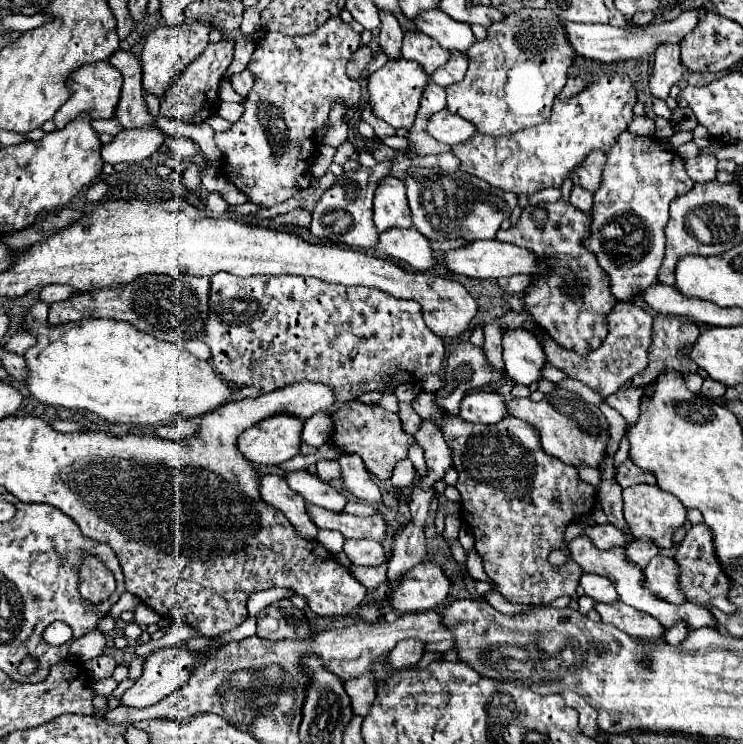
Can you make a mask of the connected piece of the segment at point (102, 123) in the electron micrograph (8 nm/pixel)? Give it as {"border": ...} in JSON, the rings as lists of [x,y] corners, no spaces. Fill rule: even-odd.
{"border":[[[116,118],[109,120],[92,120],[91,125],[98,133],[108,133],[113,136],[123,130]]]}

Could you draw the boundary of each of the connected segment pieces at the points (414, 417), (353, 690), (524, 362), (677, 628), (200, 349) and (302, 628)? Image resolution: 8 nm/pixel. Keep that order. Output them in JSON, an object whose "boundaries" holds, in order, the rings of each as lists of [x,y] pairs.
{"boundaries":[[[[401,402],[399,404],[398,416],[402,427],[407,433],[415,433],[421,425],[421,417],[414,411],[411,404]]],[[[365,674],[359,678],[349,678],[345,684],[345,690],[351,698],[353,704],[353,712],[367,716],[367,712],[371,710],[371,704],[375,700],[375,684],[373,684],[373,676]]],[[[525,328],[507,330],[503,336],[503,362],[507,376],[523,386],[531,386],[543,378],[547,356],[541,342]]],[[[675,624],[667,634],[665,634],[665,640],[673,646],[679,646],[683,640],[687,638],[687,628],[685,624]]],[[[193,340],[193,342],[183,342],[181,344],[185,350],[189,350],[193,356],[201,358],[201,360],[211,360],[211,352],[209,352],[209,346],[201,340]]],[[[289,598],[269,604],[257,614],[257,636],[267,640],[311,638],[303,610],[297,610]]]]}

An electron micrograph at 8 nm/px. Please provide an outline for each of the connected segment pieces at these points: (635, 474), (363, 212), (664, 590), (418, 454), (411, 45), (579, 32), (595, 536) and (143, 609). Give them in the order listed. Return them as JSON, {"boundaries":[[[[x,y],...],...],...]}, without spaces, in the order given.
{"boundaries":[[[[625,460],[619,466],[615,480],[621,488],[635,486],[635,484],[655,484],[655,476],[651,472],[645,472],[641,468],[637,468],[637,464],[633,464],[633,460]]],[[[377,164],[375,168],[359,168],[357,172],[345,172],[345,176],[329,188],[313,210],[311,234],[319,240],[341,244],[353,250],[367,250],[377,246],[377,228],[373,224],[373,192],[383,176],[389,174],[389,164]]],[[[655,556],[645,572],[645,586],[655,596],[661,596],[661,600],[669,600],[669,604],[683,604],[685,596],[677,590],[677,576],[679,568],[673,558],[667,556]]],[[[409,450],[408,459],[413,463],[416,471],[421,477],[426,476],[427,468],[423,450]]],[[[405,32],[401,54],[403,54],[403,58],[417,62],[425,70],[425,74],[429,74],[429,76],[437,68],[445,66],[449,56],[451,56],[433,38],[425,36],[421,32]]],[[[687,10],[683,12],[679,18],[675,20],[659,20],[655,24],[649,24],[645,28],[615,28],[609,24],[571,24],[571,22],[563,22],[563,30],[567,36],[567,42],[571,44],[571,48],[575,50],[575,54],[591,58],[591,60],[599,60],[599,62],[621,62],[621,60],[635,60],[641,56],[655,56],[655,50],[661,44],[679,44],[681,38],[689,32],[693,32],[693,28],[697,28],[697,20],[699,20],[701,10]]],[[[613,524],[589,526],[583,534],[589,536],[593,540],[593,544],[601,550],[609,550],[609,548],[615,548],[615,546],[627,546],[631,540],[635,540],[635,536],[631,536],[631,534],[617,532],[617,528],[613,528]]],[[[145,604],[135,610],[135,622],[137,622],[137,624],[151,626],[151,624],[157,624],[159,620],[161,620],[161,616],[157,616],[157,612],[153,612],[151,608],[147,608]]]]}

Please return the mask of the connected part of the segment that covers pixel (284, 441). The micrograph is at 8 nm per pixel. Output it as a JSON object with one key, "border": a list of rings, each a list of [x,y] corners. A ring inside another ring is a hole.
{"border":[[[275,414],[241,432],[237,448],[251,464],[277,466],[299,454],[301,428],[299,418]]]}

